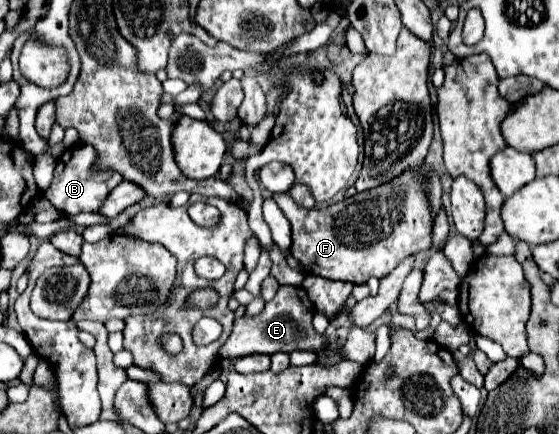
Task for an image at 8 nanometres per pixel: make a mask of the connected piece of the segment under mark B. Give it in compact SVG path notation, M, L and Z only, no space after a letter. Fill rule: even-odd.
M77 145L73 149L67 149L59 159L57 159L57 167L55 167L55 175L53 175L53 183L41 191L41 195L61 213L65 215L75 215L81 212L94 212L99 205L102 205L105 198L113 190L115 185L119 185L123 181L123 177L119 173L107 171L107 173L97 173L91 175L91 165L95 161L95 149L87 147L87 145Z

